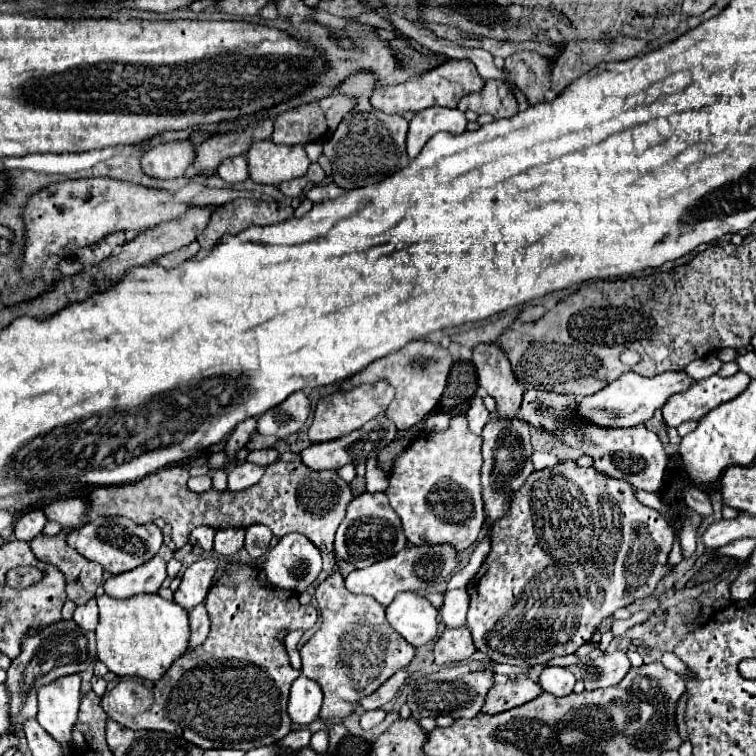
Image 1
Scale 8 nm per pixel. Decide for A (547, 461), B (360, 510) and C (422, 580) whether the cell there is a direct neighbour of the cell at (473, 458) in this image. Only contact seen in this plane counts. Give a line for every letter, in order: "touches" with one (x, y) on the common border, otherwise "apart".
A: apart
B: touches (398, 517)
C: touches (435, 545)

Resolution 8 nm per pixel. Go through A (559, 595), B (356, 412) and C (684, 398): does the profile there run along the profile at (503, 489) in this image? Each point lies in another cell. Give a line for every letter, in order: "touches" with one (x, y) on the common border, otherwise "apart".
A: touches (510, 498)
B: apart
C: apart

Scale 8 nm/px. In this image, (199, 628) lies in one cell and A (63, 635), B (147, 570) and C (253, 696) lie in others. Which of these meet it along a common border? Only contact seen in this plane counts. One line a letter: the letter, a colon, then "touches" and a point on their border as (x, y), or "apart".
A: apart
B: apart
C: touches (209, 628)

